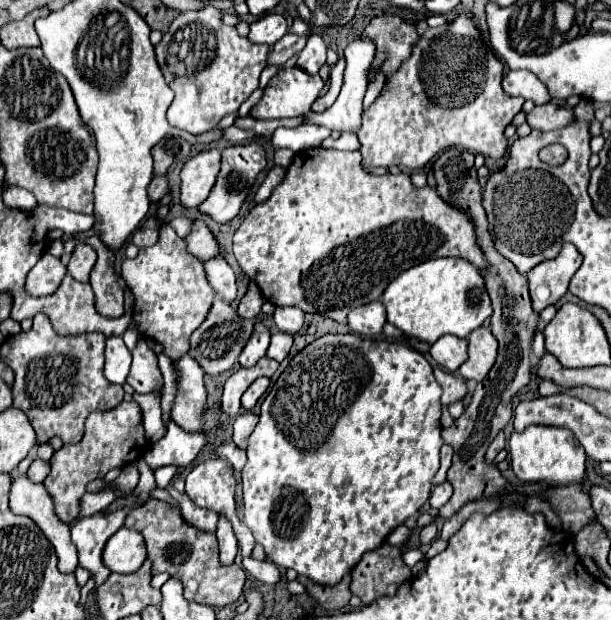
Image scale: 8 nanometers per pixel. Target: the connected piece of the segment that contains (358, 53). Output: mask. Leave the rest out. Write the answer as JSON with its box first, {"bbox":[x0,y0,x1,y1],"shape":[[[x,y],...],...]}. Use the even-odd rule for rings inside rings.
{"bbox":[302,37,376,131],"shape":[[[360,37],[360,39],[354,39],[346,49],[344,49],[344,57],[346,57],[346,71],[344,71],[344,85],[342,85],[342,91],[336,99],[336,103],[324,111],[324,113],[306,113],[304,115],[304,121],[302,123],[314,123],[314,125],[322,125],[322,127],[330,127],[332,131],[358,131],[360,127],[360,117],[362,117],[362,99],[364,99],[364,93],[368,89],[368,73],[372,69],[372,63],[374,63],[374,57],[376,57],[376,45],[370,37]]]}

